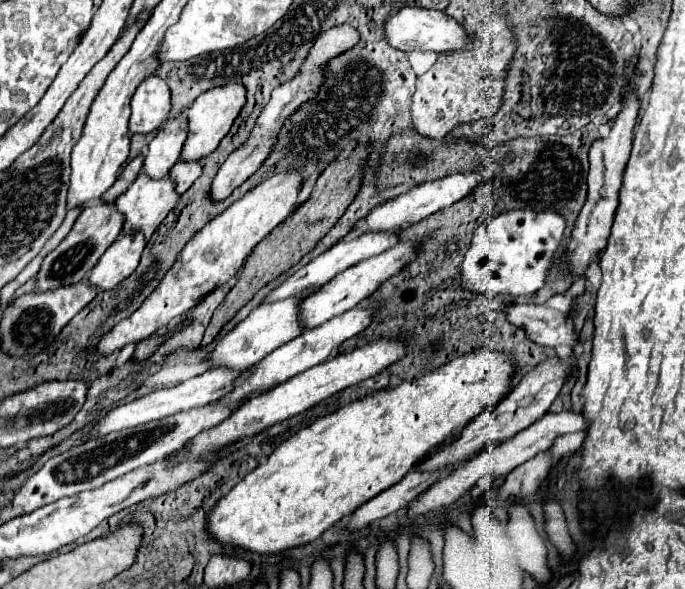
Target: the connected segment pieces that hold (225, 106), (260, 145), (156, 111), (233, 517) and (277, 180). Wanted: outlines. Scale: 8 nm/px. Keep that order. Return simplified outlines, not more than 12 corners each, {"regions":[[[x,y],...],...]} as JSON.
{"regions":[[[243,85],[201,93],[189,107],[181,159],[213,153],[247,101]],[[347,23],[317,37],[293,79],[271,93],[247,141],[223,161],[211,201],[263,165],[277,133],[315,99],[333,57],[359,43]],[[151,75],[131,99],[131,133],[159,129],[171,109],[167,83]],[[493,347],[283,441],[207,519],[315,541],[511,391]],[[281,171],[207,223],[97,345],[151,337],[243,267],[293,211]]]}

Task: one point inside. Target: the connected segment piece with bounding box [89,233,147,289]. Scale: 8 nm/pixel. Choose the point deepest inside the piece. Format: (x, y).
(120, 260)

